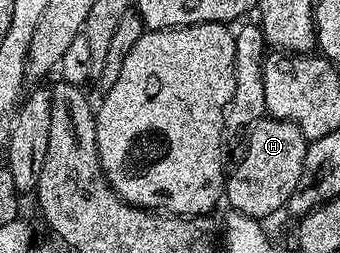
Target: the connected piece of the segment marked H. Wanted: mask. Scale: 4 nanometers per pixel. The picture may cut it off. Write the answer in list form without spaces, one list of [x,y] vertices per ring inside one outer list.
[[[266,117],[248,128],[245,141],[245,152],[237,168],[228,172],[223,195],[227,203],[229,199],[228,206],[232,210],[261,221],[264,215],[273,215],[280,207],[282,210],[288,204],[291,193],[299,187],[307,140],[291,121]]]

